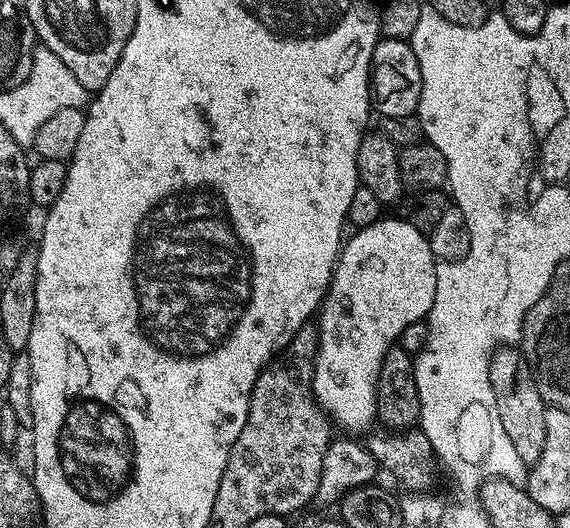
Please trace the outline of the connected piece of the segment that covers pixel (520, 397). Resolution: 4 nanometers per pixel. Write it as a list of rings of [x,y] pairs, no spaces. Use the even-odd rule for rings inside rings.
[[[500,349],[495,352],[490,363],[490,380],[496,393],[496,409],[499,410],[500,421],[503,422],[504,433],[512,440],[516,453],[527,467],[534,465],[544,451],[547,437],[548,404],[540,397],[540,389],[536,389],[534,374],[530,371],[526,358],[518,349]]]

